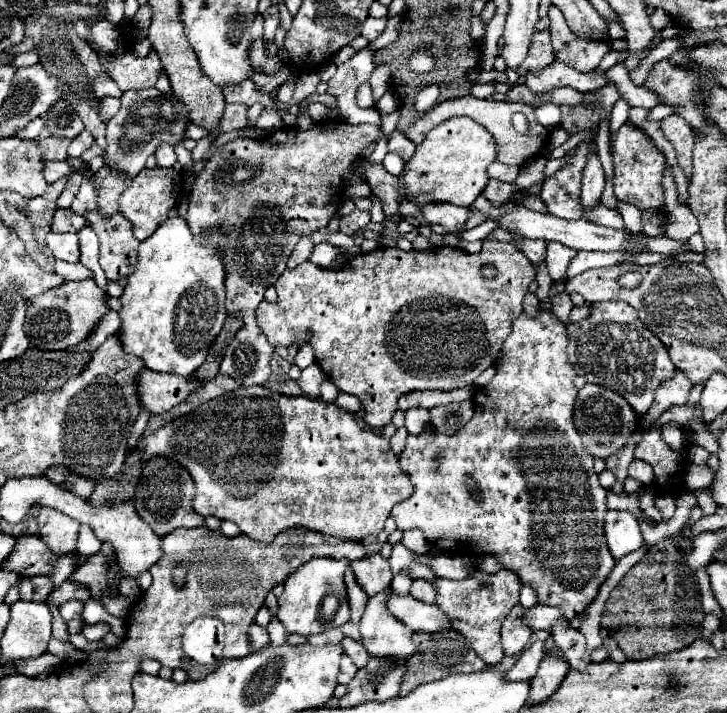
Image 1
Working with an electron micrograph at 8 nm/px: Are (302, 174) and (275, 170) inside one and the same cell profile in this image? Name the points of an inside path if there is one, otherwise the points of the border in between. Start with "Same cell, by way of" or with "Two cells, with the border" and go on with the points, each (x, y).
Same cell, by way of (289, 176)

